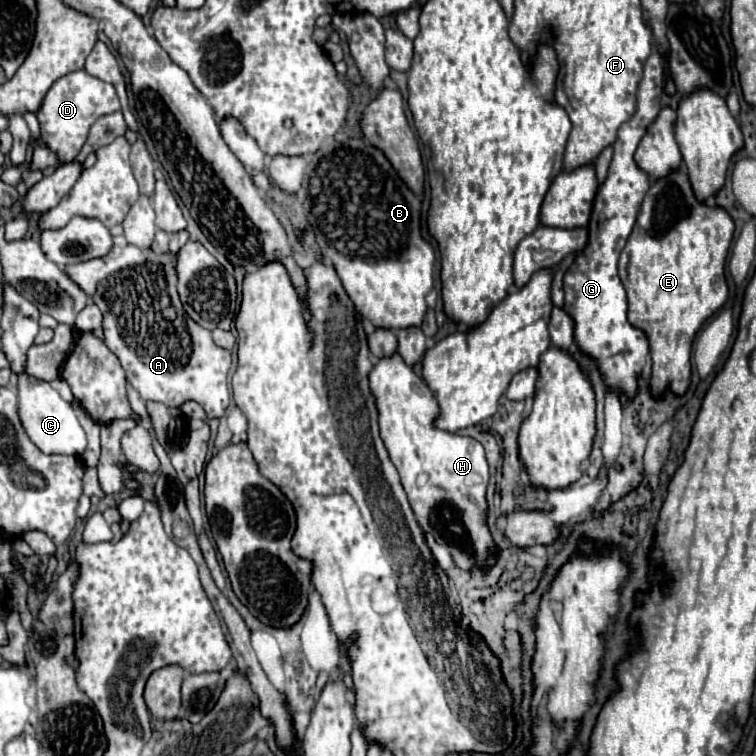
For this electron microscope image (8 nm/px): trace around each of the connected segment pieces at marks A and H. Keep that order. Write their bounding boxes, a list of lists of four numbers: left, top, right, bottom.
[[64,245,230,419],[370,353,498,571]]

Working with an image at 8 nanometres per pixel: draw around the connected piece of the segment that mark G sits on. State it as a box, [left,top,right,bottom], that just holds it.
[564,55,662,399]

